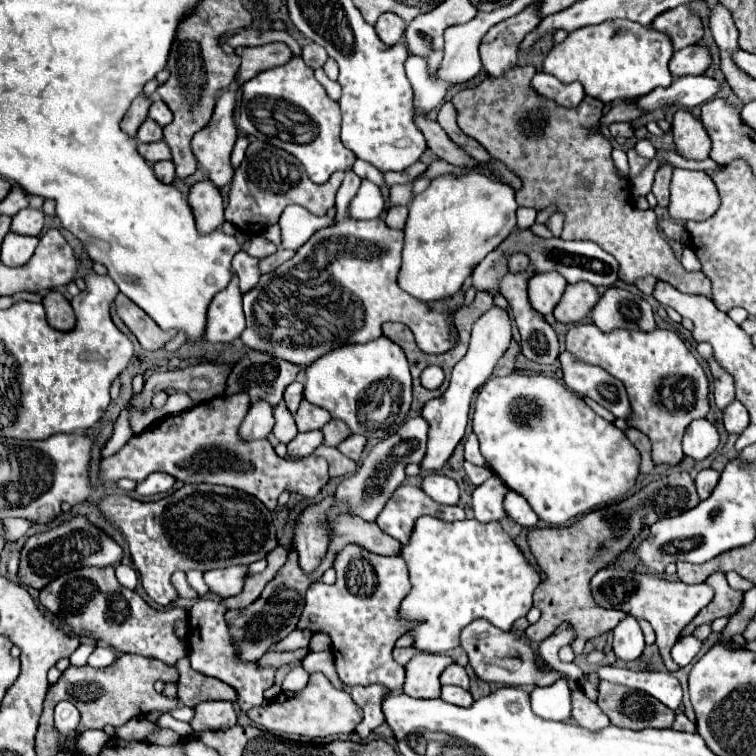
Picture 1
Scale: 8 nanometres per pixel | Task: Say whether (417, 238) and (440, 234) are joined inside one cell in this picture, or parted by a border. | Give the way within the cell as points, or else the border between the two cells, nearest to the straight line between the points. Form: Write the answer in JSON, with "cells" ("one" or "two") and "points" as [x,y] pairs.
{"cells":"one","points":[[426,232]]}

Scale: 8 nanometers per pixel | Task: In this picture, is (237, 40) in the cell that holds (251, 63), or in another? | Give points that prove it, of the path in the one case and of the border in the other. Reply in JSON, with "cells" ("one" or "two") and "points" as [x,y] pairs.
{"cells":"two","points":[[241,49],[283,42],[283,44],[290,48],[293,56]]}

